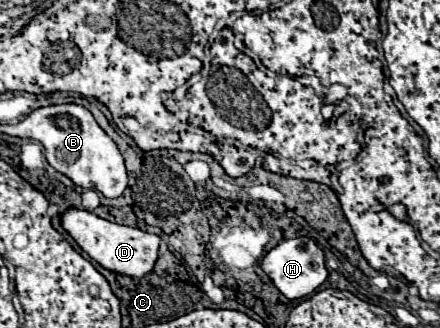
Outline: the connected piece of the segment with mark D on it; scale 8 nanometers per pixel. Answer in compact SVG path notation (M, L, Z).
M67 207L61 213L61 225L63 229L75 239L75 243L91 257L95 259L101 267L107 271L127 275L131 279L141 279L147 273L153 271L153 265L157 261L157 249L159 249L159 237L151 235L147 231L141 231L137 227L125 227L111 223L107 219L97 217L91 211L77 209L77 207Z

